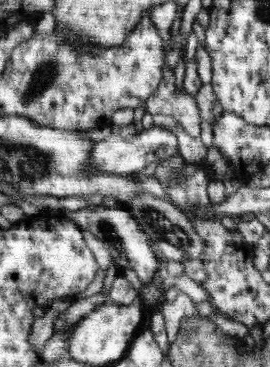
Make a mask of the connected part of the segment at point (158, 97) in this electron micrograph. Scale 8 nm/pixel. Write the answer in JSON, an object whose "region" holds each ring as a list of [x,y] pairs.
{"region":[[[166,61],[162,67],[162,82],[159,83],[158,90],[143,106],[152,115],[173,117],[191,137],[201,137],[202,118],[196,98],[187,94],[185,88],[177,88],[175,74]]]}

